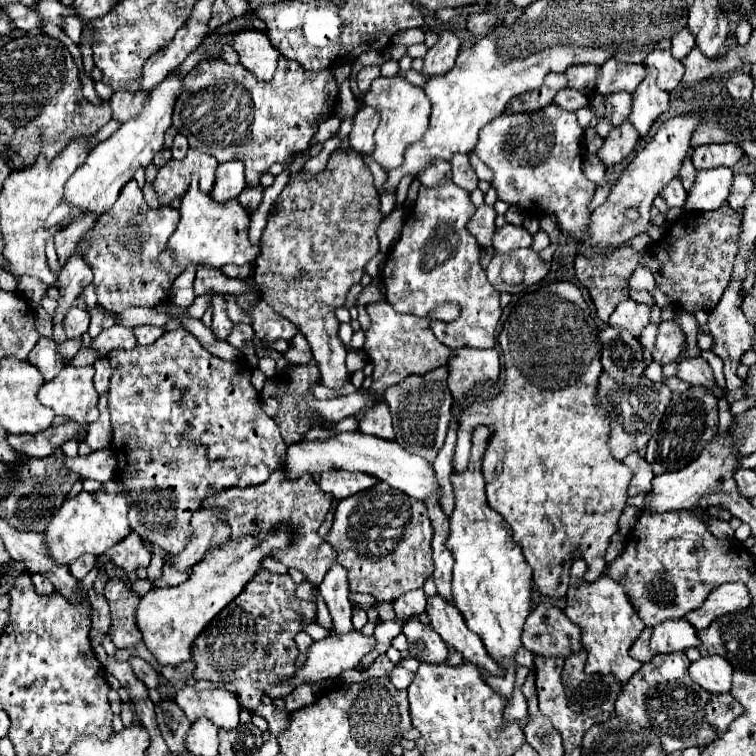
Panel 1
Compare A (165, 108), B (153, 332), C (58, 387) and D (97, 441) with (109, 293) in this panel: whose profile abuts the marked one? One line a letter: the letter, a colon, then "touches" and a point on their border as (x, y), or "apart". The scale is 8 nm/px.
A: touches (116, 198)
B: apart
C: apart
D: apart

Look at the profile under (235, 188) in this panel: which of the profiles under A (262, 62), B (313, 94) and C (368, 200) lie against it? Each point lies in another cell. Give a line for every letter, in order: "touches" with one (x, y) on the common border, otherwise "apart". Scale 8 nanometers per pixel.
A: apart
B: touches (243, 166)
C: apart

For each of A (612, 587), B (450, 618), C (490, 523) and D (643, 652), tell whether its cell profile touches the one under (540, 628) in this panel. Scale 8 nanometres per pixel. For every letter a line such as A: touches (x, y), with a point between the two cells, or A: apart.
A: touches (576, 625)
B: apart
C: touches (523, 627)
D: apart

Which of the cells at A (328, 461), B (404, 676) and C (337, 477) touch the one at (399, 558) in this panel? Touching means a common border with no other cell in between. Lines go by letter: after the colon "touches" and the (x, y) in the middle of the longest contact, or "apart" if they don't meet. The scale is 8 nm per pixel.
A: touches (402, 491)
B: apart
C: touches (360, 491)

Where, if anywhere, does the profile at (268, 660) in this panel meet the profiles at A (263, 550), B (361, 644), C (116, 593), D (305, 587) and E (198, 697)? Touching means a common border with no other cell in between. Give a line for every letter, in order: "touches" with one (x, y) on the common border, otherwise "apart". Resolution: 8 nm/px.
A: touches (219, 612)
B: touches (292, 676)
C: apart
D: touches (300, 598)
E: touches (237, 701)

